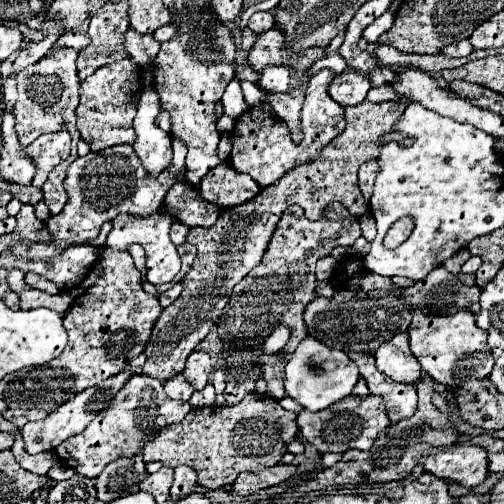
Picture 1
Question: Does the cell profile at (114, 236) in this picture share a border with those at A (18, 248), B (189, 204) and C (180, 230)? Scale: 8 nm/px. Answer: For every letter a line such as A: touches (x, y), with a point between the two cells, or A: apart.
A: touches (136, 214)
B: touches (169, 214)
C: touches (169, 234)

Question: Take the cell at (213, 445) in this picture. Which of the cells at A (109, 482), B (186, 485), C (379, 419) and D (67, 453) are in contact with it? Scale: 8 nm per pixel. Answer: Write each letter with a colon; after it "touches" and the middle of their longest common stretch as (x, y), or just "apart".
A: touches (143, 458)
B: touches (191, 468)
C: touches (297, 426)
D: touches (166, 426)

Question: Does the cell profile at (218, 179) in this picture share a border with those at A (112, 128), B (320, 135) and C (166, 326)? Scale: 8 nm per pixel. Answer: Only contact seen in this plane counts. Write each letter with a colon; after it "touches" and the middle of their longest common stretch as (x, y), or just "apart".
A: apart
B: touches (245, 173)
C: touches (242, 202)

